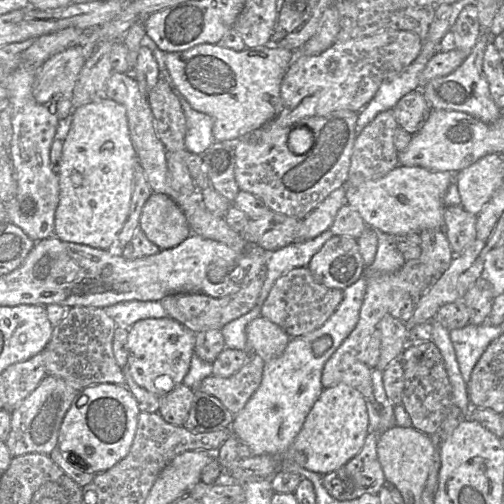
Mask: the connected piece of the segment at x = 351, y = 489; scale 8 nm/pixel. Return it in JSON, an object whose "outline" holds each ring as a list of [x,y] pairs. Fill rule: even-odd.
{"outline":[[[369,431],[360,452],[355,457],[339,469],[322,476],[323,486],[332,497],[337,500],[352,500],[366,493],[378,494],[382,486],[388,485],[386,484],[386,478],[377,456],[377,443],[380,434],[381,433]]]}

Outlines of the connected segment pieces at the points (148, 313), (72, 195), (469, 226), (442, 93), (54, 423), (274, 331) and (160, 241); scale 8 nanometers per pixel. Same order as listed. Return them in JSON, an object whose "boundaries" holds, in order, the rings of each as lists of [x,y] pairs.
{"boundaries":[[[[126,301],[104,308],[105,313],[119,328],[130,328],[139,320],[167,317],[159,301]]],[[[101,97],[73,110],[70,119],[62,124],[59,137],[63,140],[59,177],[59,204],[55,212],[54,235],[64,242],[107,250],[117,242],[130,212],[134,170],[138,162],[133,147],[125,107]]],[[[462,205],[444,210],[444,231],[454,255],[461,254],[476,238],[477,216]]],[[[482,31],[474,47],[456,70],[430,80],[421,88],[431,109],[464,112],[487,124],[495,122],[500,117],[502,110],[493,101],[483,73],[483,57],[487,44],[487,31]]],[[[46,375],[39,386],[11,412],[11,430],[6,446],[11,456],[40,453],[50,455],[58,445],[63,419],[74,398],[80,391],[75,390],[63,379]]],[[[257,317],[245,329],[248,348],[265,362],[281,355],[291,337],[277,324],[264,317]]],[[[152,192],[145,202],[139,227],[160,250],[179,245],[192,232],[182,209],[164,193]]]]}

